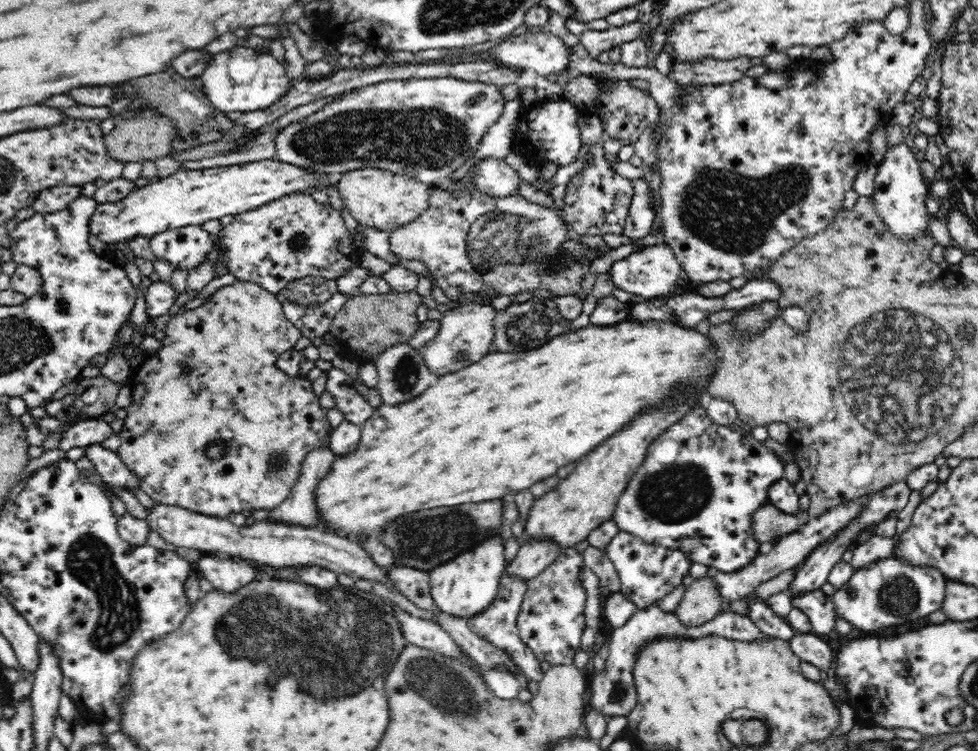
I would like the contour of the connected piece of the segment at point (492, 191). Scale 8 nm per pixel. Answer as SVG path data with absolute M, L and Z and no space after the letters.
M500 158L481 159L473 174L476 188L496 198L520 195L522 181L517 170Z

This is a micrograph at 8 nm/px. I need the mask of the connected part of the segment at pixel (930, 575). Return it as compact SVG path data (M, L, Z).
M894 557L877 560L854 571L850 580L832 596L837 614L859 633L880 632L890 624L904 624L927 618L940 610L945 596L947 578L936 568L916 567Z

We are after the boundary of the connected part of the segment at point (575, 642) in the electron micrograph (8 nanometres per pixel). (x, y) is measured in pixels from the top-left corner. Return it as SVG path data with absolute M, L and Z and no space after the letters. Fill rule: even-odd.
M564 548L564 550L561 550L556 556L556 560L548 566L548 568L545 568L538 576L535 576L534 578L531 578L530 580L527 580L527 588L526 592L524 593L524 598L522 599L522 604L520 604L520 612L518 612L518 616L516 618L516 629L518 629L518 635L520 635L520 639L522 639L522 643L524 645L528 646L530 650L532 650L532 654L536 655L536 660L540 662L548 662L548 664L551 667L559 667L559 666L568 666L568 665L574 665L574 658L580 651L580 643L582 635L585 631L585 604L586 604L586 595L587 590L583 587L583 584L581 583L581 580L579 579L581 577L581 570L584 568L582 553L578 552L576 549L572 548Z

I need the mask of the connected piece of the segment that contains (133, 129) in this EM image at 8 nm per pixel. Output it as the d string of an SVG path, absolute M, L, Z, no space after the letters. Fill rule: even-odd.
M163 114L138 116L134 118L118 118L110 135L104 137L105 147L109 155L123 163L141 162L166 157L173 150L173 143L178 131L175 122Z

